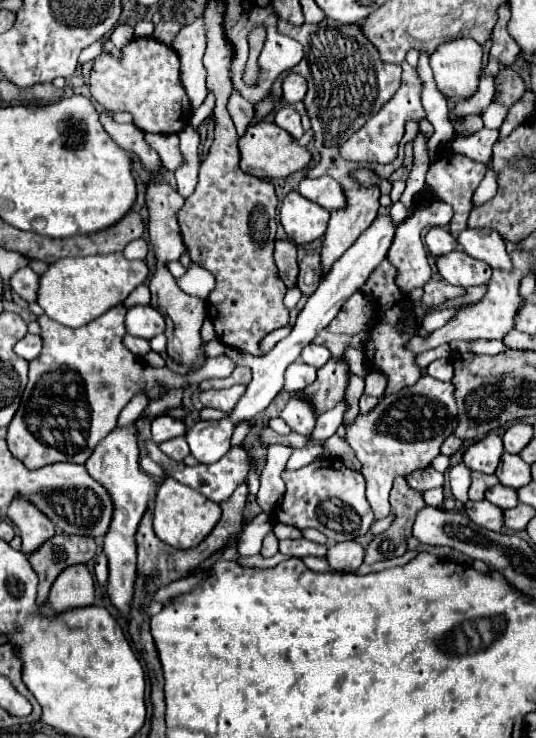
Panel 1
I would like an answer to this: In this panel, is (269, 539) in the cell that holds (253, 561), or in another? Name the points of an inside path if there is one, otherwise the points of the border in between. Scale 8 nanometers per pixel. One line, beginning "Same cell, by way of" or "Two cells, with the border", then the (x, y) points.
Two cells, with the border (260, 553), (260, 556), (263, 556), (264, 558), (270, 558), (277, 554), (279, 551)

